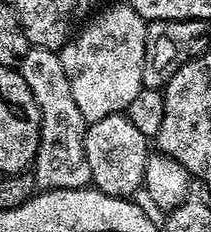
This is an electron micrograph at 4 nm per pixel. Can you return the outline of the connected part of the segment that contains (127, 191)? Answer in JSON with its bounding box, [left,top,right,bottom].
[85,112,149,198]

